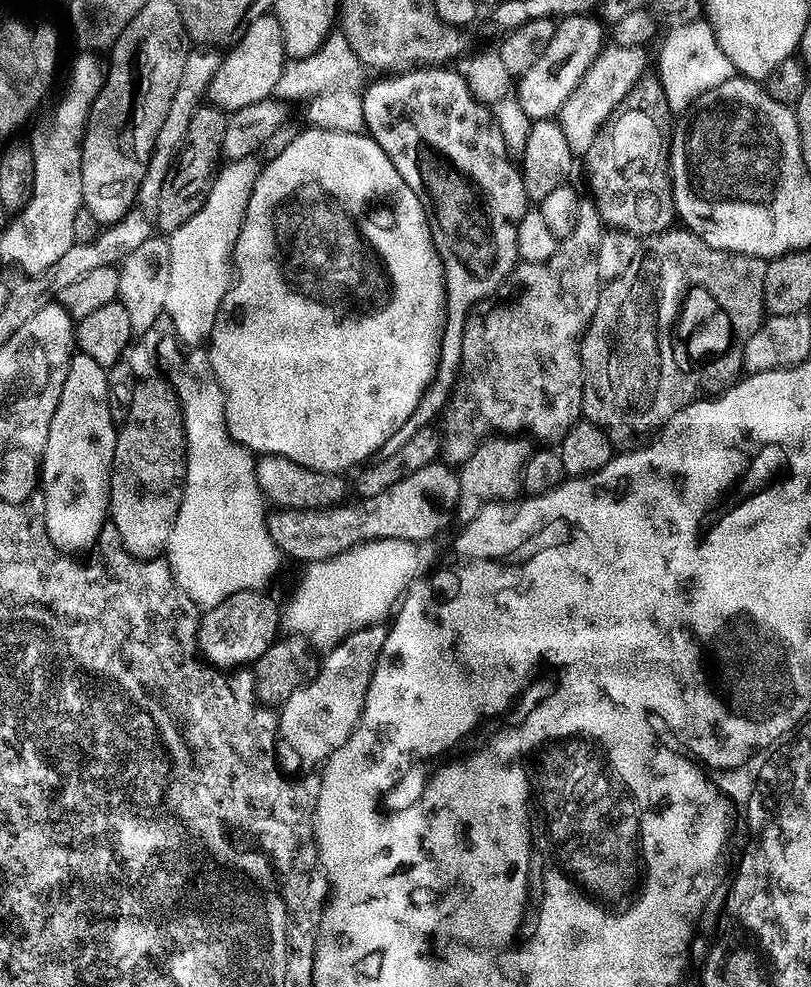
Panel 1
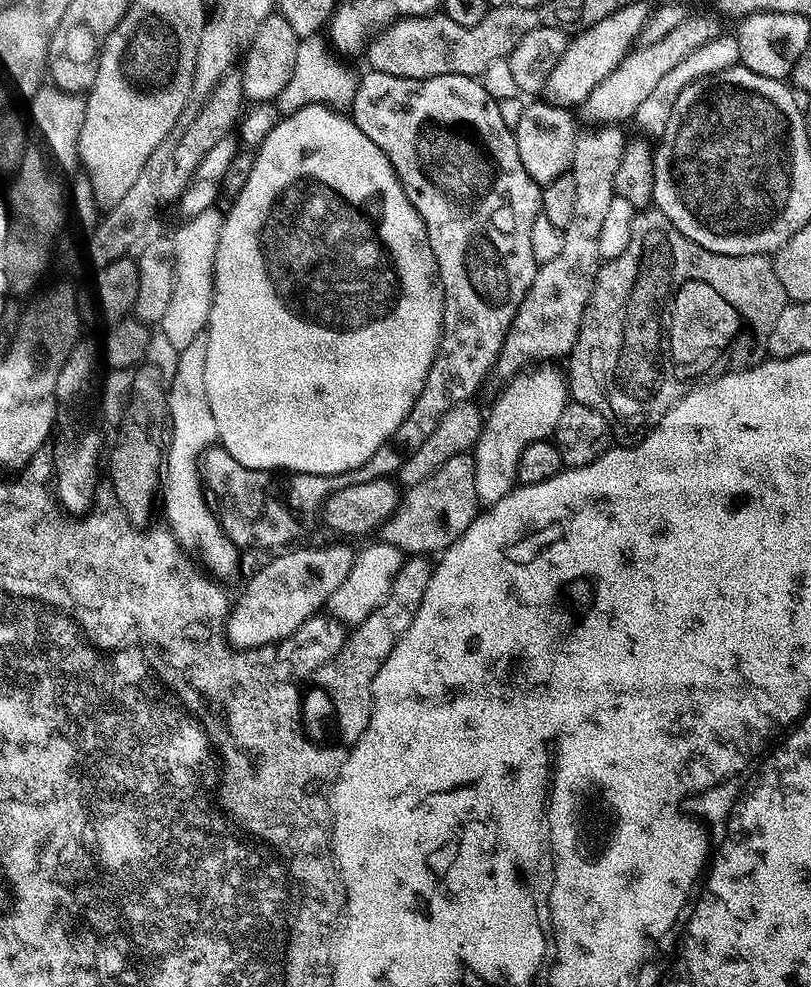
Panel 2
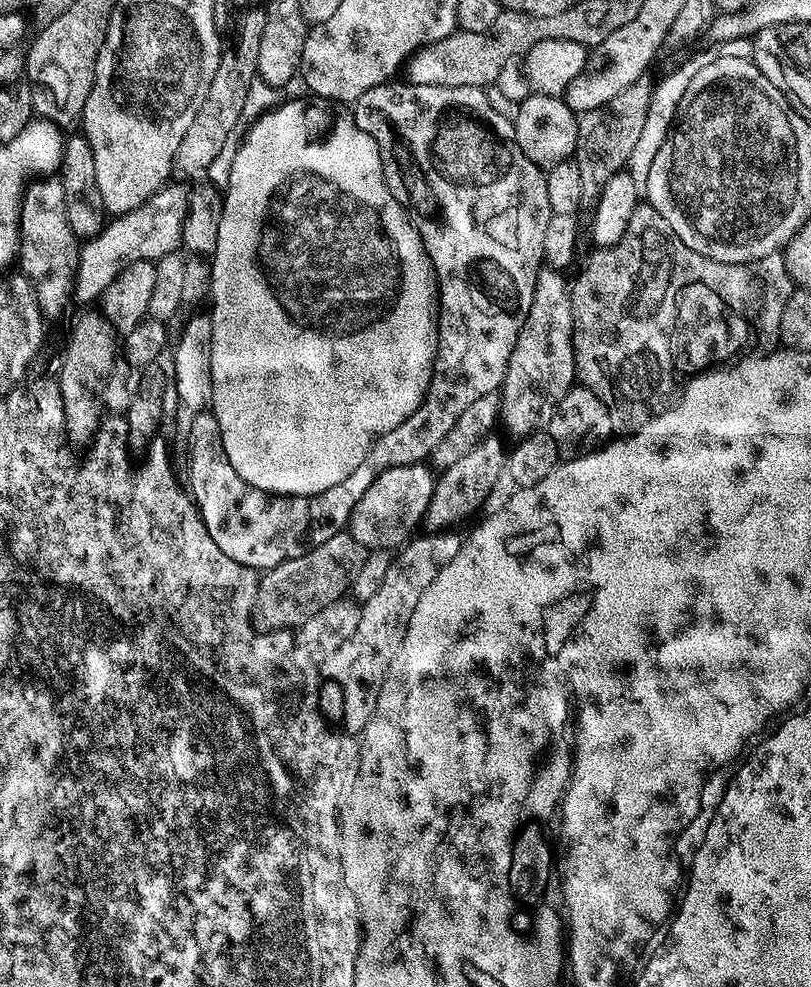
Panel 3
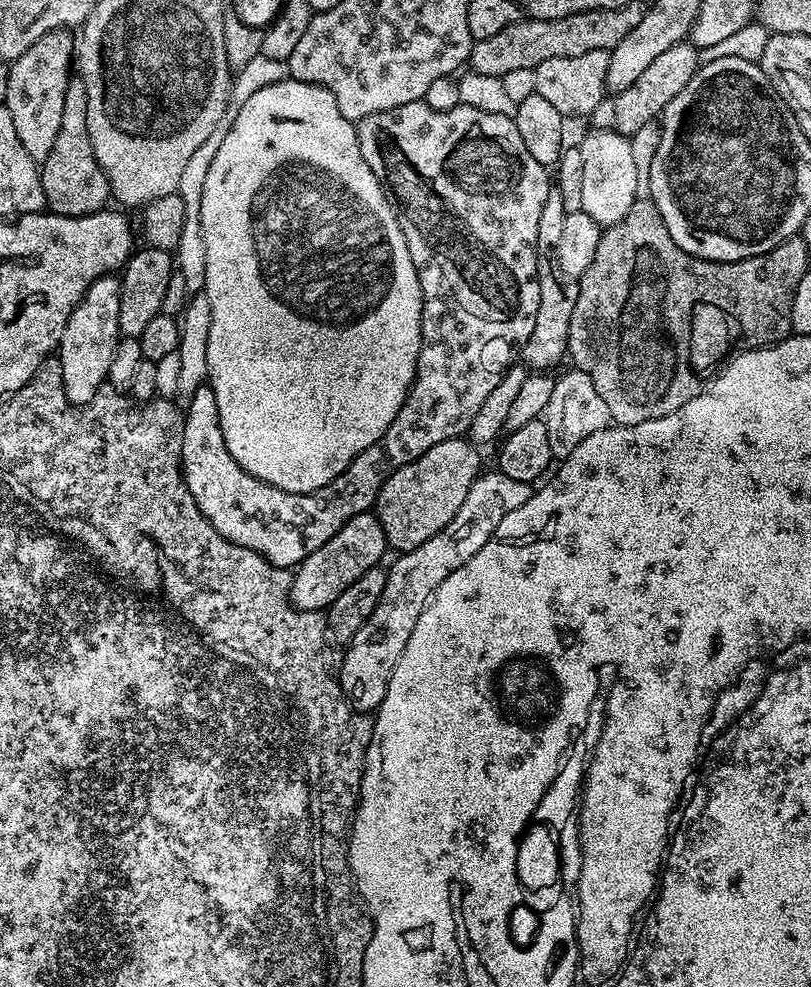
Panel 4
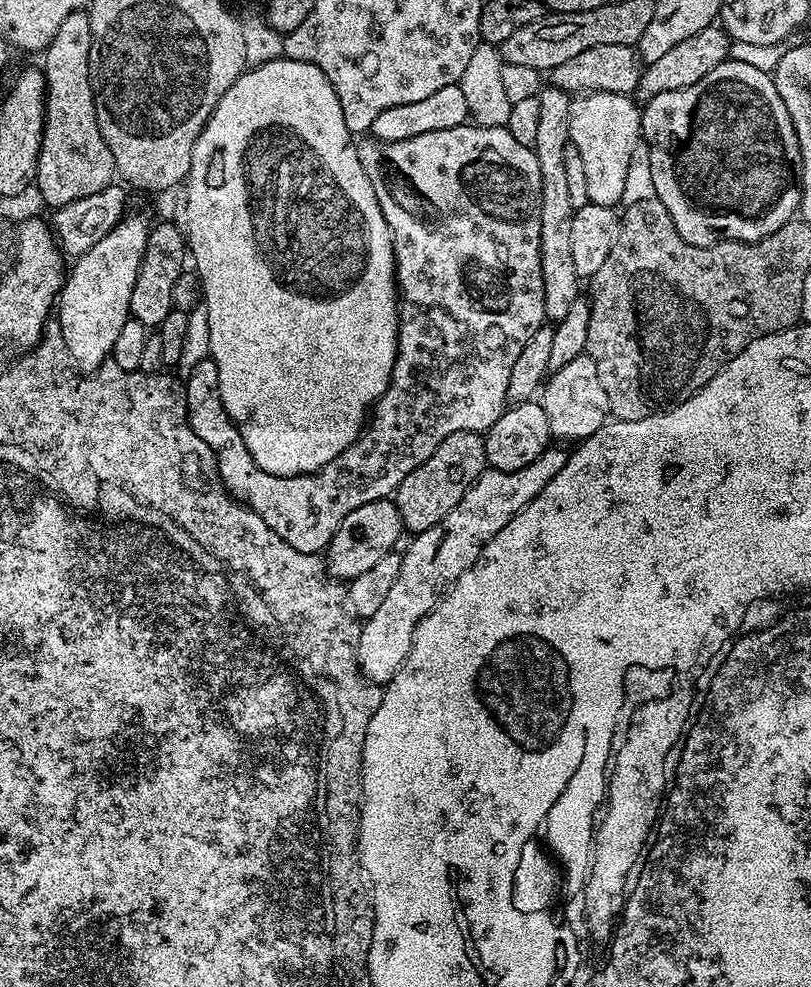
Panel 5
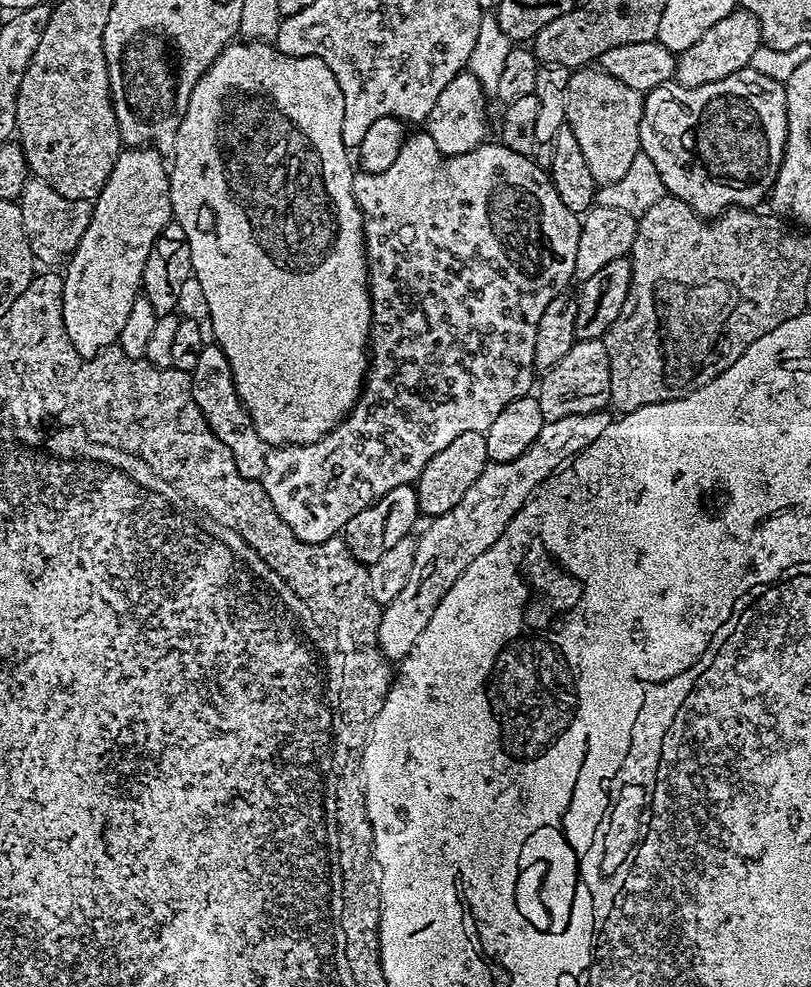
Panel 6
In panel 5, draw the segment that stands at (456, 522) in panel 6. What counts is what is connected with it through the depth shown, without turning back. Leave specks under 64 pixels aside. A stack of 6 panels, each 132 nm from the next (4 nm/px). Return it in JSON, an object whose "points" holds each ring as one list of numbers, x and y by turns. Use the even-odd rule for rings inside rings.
{"points":[[548,447,522,470,503,472,488,468,473,482,470,490,462,494,462,502,458,502,458,506,454,506,454,510,450,510,438,526,430,526,430,530,417,532,411,537,412,545,403,549,400,557,402,570,398,570,393,588,386,594,377,612,363,621,360,629,356,664,365,679,381,686,394,679,410,654,418,622,436,609,457,578,480,557,494,534,510,523,531,500,538,498,550,478,566,466,570,452,564,448,567,447]]}

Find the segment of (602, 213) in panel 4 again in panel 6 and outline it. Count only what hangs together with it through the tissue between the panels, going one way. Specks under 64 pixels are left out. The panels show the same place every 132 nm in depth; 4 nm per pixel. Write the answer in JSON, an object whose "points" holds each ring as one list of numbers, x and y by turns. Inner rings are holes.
{"points":[[585,66,572,72,568,87,567,127,574,130,578,146,594,174,597,185,613,184,630,170,630,162,640,151,640,123,644,113,644,96,630,90,599,66]]}

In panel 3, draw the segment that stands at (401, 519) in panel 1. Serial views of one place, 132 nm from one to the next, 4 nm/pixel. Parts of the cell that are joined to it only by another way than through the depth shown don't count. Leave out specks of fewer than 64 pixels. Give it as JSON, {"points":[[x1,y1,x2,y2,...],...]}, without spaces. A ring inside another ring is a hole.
{"points":[[493,434,486,437,481,444,474,446,474,450,470,450,470,454,466,454,466,458,458,458,454,466,443,469,424,515,423,527,429,533,455,529,455,524,462,523,467,516,474,515,483,506,484,499,491,494,492,487,496,484,496,479,502,476,502,465,506,460,506,448,504,450,500,445,498,436]]}

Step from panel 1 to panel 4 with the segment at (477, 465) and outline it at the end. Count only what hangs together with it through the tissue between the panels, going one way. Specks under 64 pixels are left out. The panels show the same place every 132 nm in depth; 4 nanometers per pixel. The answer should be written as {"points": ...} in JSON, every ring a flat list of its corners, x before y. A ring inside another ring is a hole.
{"points":[[555,186,549,187,548,197,542,205,542,214,538,218,538,242,536,243,536,277,538,278,538,314,534,318,534,330,526,338,522,360,532,370,552,370,552,367,568,356,568,335,570,318,574,314,574,302,578,302,579,283,566,270,562,270,562,261,558,258,558,249,562,239,562,222,566,222,568,211,562,202,562,194]]}

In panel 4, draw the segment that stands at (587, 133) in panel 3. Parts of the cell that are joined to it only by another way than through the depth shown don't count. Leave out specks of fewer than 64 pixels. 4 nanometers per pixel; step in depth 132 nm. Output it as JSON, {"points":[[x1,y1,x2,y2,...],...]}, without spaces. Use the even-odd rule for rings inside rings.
{"points":[[691,42,670,46,670,50,665,50,660,57,654,58,649,68,632,85,626,86,626,90,605,95,604,101,592,111,591,127,605,128,607,132,620,132,631,138,635,132,642,130,642,126,646,126,646,122,656,120,674,97,682,94,686,82,694,78,700,65,700,49,695,48]]}

